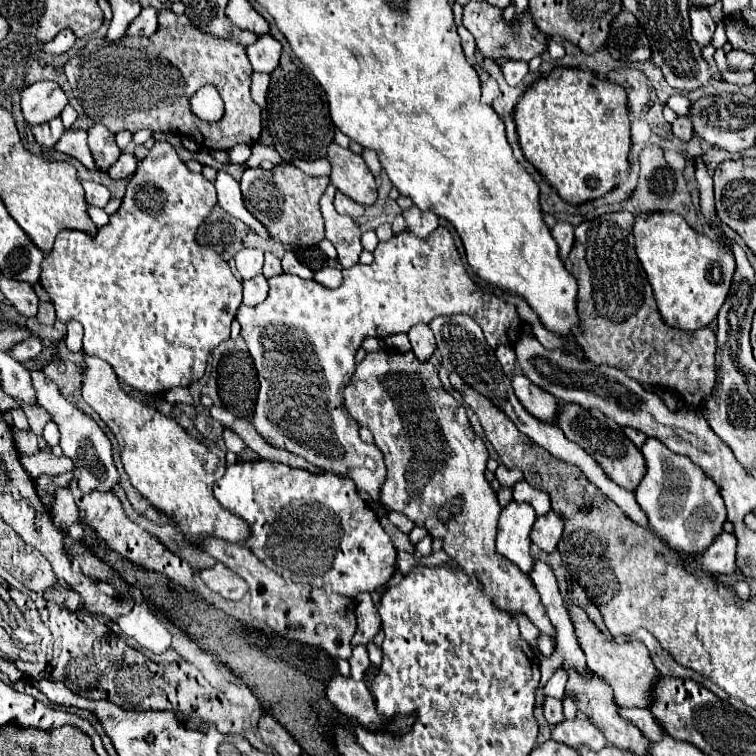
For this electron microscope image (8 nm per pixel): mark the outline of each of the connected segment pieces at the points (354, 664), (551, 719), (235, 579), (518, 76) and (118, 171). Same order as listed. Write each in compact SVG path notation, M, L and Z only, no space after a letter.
M355 646L353 648L353 654L349 658L349 664L351 664L351 678L353 680L361 680L365 670L369 668L369 656L367 656L367 648L365 646Z
M547 698L545 704L543 704L543 716L545 720L551 724L551 726L557 726L559 722L565 720L563 716L563 702L561 700L555 700L555 698Z
M217 562L213 568L199 570L199 574L209 590L221 594L227 600L241 600L249 592L249 586L245 584L245 580L241 580L233 570L229 570L221 562Z
M503 62L501 72L503 72L507 84L517 86L525 78L525 74L529 72L529 68L527 68L527 62Z
M121 154L119 160L113 164L113 168L109 168L109 176L113 180L121 180L133 176L135 170L137 170L137 158L133 154Z

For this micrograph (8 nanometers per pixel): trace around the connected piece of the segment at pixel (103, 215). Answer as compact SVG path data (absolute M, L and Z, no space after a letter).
M89 206L89 216L91 216L91 220L97 224L97 228L103 228L107 222L109 222L109 216L107 216L107 212L105 210L101 210L101 208L97 208L97 206Z

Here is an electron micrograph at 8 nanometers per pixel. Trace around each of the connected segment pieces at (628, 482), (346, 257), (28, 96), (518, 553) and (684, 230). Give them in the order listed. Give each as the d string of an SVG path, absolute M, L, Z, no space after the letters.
M561 404L557 424L569 440L581 444L589 454L593 454L593 458L601 464L601 468L607 472L607 476L613 482L617 482L621 488L631 492L639 486L647 470L643 452L623 434L623 430L613 420L605 418L599 410L585 410L577 404Z
M329 184L323 198L321 198L321 212L325 218L325 232L327 232L325 236L337 248L339 264L343 268L351 268L359 262L359 256L363 252L361 230L353 218L343 216L335 210L333 196L335 196L335 186Z
M35 82L21 96L21 110L31 126L57 118L65 106L67 96L55 82Z
M511 500L505 508L501 508L497 522L495 550L517 564L523 572L529 572L529 568L533 568L529 532L535 524L535 518L537 516L529 504L519 504Z
M653 212L637 216L633 226L635 252L655 292L657 308L665 324L679 330L699 330L709 326L721 310L735 272L735 258L721 242L695 232L683 216L675 212Z

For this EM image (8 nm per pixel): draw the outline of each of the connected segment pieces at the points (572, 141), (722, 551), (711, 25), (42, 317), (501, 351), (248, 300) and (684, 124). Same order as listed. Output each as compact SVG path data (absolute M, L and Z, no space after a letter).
M555 68L547 78L537 80L519 100L515 110L515 124L525 158L569 204L583 204L611 192L615 188L615 176L629 168L627 156L631 148L631 124L625 90L619 84L597 78L589 70Z
M721 532L701 556L691 556L691 560L713 576L731 576L735 572L735 536L731 532Z
M691 8L691 32L695 42L699 44L699 48L705 48L711 44L713 40L713 32L715 32L715 22L709 16L709 12L705 8Z
M41 302L39 304L39 312L37 312L37 320L43 324L53 324L55 322L55 310L51 302Z
M501 344L501 346L495 350L495 354L497 354L499 362L501 362L503 372L509 376L511 370L513 370L513 364L515 364L515 350L509 348L509 346L503 346L503 344Z
M263 274L251 278L251 280L243 280L243 304L247 306L257 306L267 298L267 278Z
M677 116L677 120L675 120L671 126L673 126L671 132L673 132L673 136L675 136L677 140L681 140L681 142L689 142L689 140L691 140L693 128L691 128L687 116Z

